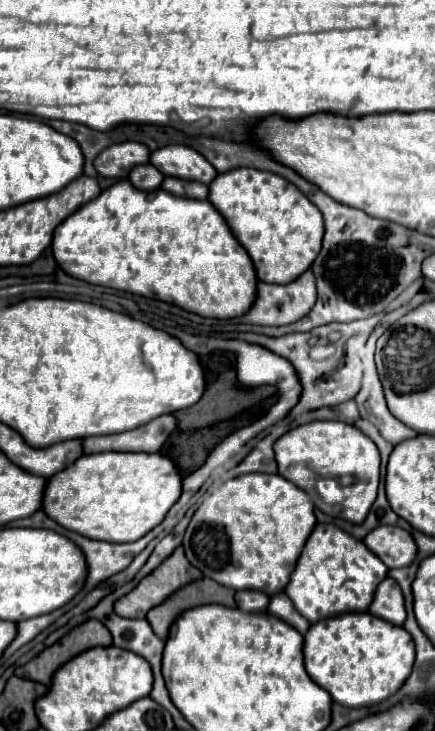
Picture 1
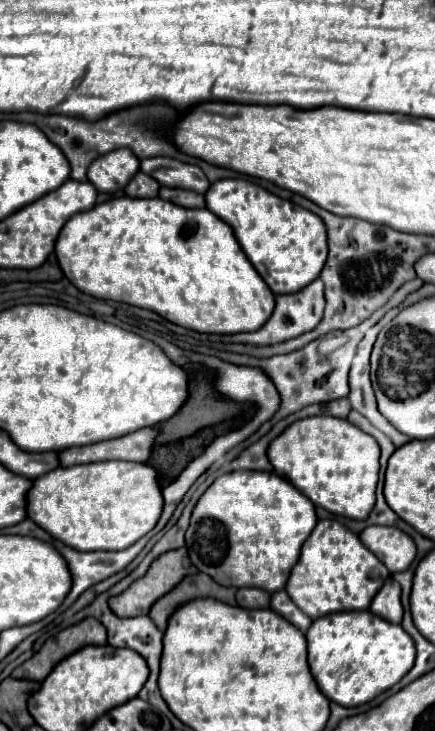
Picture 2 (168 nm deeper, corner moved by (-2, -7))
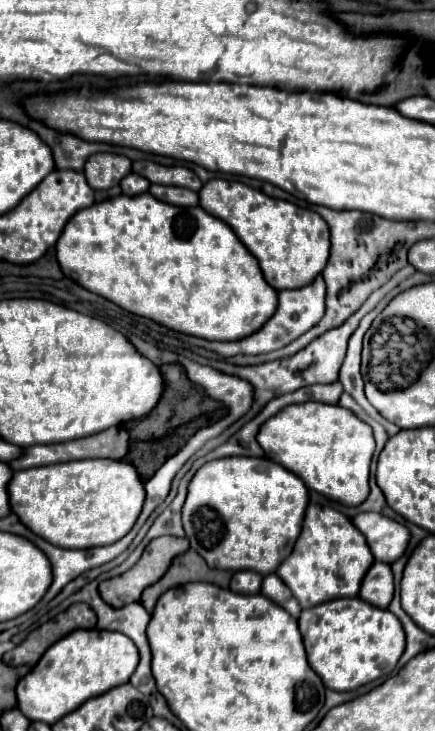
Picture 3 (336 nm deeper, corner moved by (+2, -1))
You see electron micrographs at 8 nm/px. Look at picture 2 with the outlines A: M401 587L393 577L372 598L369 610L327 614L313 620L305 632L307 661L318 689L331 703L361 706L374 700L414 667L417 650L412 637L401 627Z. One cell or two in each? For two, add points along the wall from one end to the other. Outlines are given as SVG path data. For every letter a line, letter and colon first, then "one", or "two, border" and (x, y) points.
A: two, border (369, 610), (389, 622), (400, 624)

